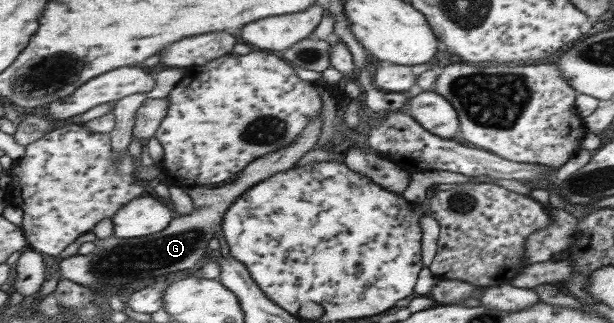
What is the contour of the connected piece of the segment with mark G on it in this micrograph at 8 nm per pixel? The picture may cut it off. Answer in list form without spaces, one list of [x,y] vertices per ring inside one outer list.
[[[315,116],[308,121],[308,124],[305,126],[303,132],[300,133],[298,140],[285,146],[284,148],[279,148],[276,152],[272,154],[266,154],[258,160],[252,160],[246,168],[243,168],[240,171],[240,176],[235,176],[230,181],[230,184],[226,186],[220,186],[220,188],[206,188],[203,185],[187,187],[183,185],[181,188],[192,201],[192,210],[183,214],[182,216],[176,215],[168,223],[168,226],[165,226],[160,232],[148,234],[148,236],[143,237],[134,237],[134,238],[116,238],[115,236],[110,235],[103,239],[95,239],[93,241],[94,251],[86,255],[72,255],[71,257],[66,257],[60,262],[60,278],[70,280],[71,282],[76,282],[80,286],[91,288],[102,288],[102,286],[118,286],[118,262],[120,262],[120,278],[140,278],[140,280],[146,280],[146,278],[154,278],[154,276],[164,276],[166,272],[176,272],[176,274],[182,272],[188,272],[189,269],[195,267],[195,263],[199,262],[200,259],[204,257],[204,253],[208,250],[206,247],[209,240],[217,237],[220,234],[221,230],[221,220],[223,214],[226,212],[226,209],[242,194],[246,192],[246,188],[254,186],[256,182],[276,174],[276,172],[283,172],[289,168],[294,167],[296,161],[299,158],[302,158],[308,150],[314,148],[316,140],[320,134],[320,126],[322,126],[322,117]]]

